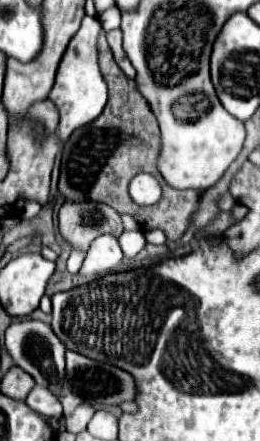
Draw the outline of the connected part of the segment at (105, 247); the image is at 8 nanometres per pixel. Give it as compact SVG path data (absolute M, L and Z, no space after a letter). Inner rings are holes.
M102 235L96 237L96 241L92 241L92 245L88 247L80 275L102 277L106 273L120 271L120 263L122 249L118 245L118 239L112 235Z

